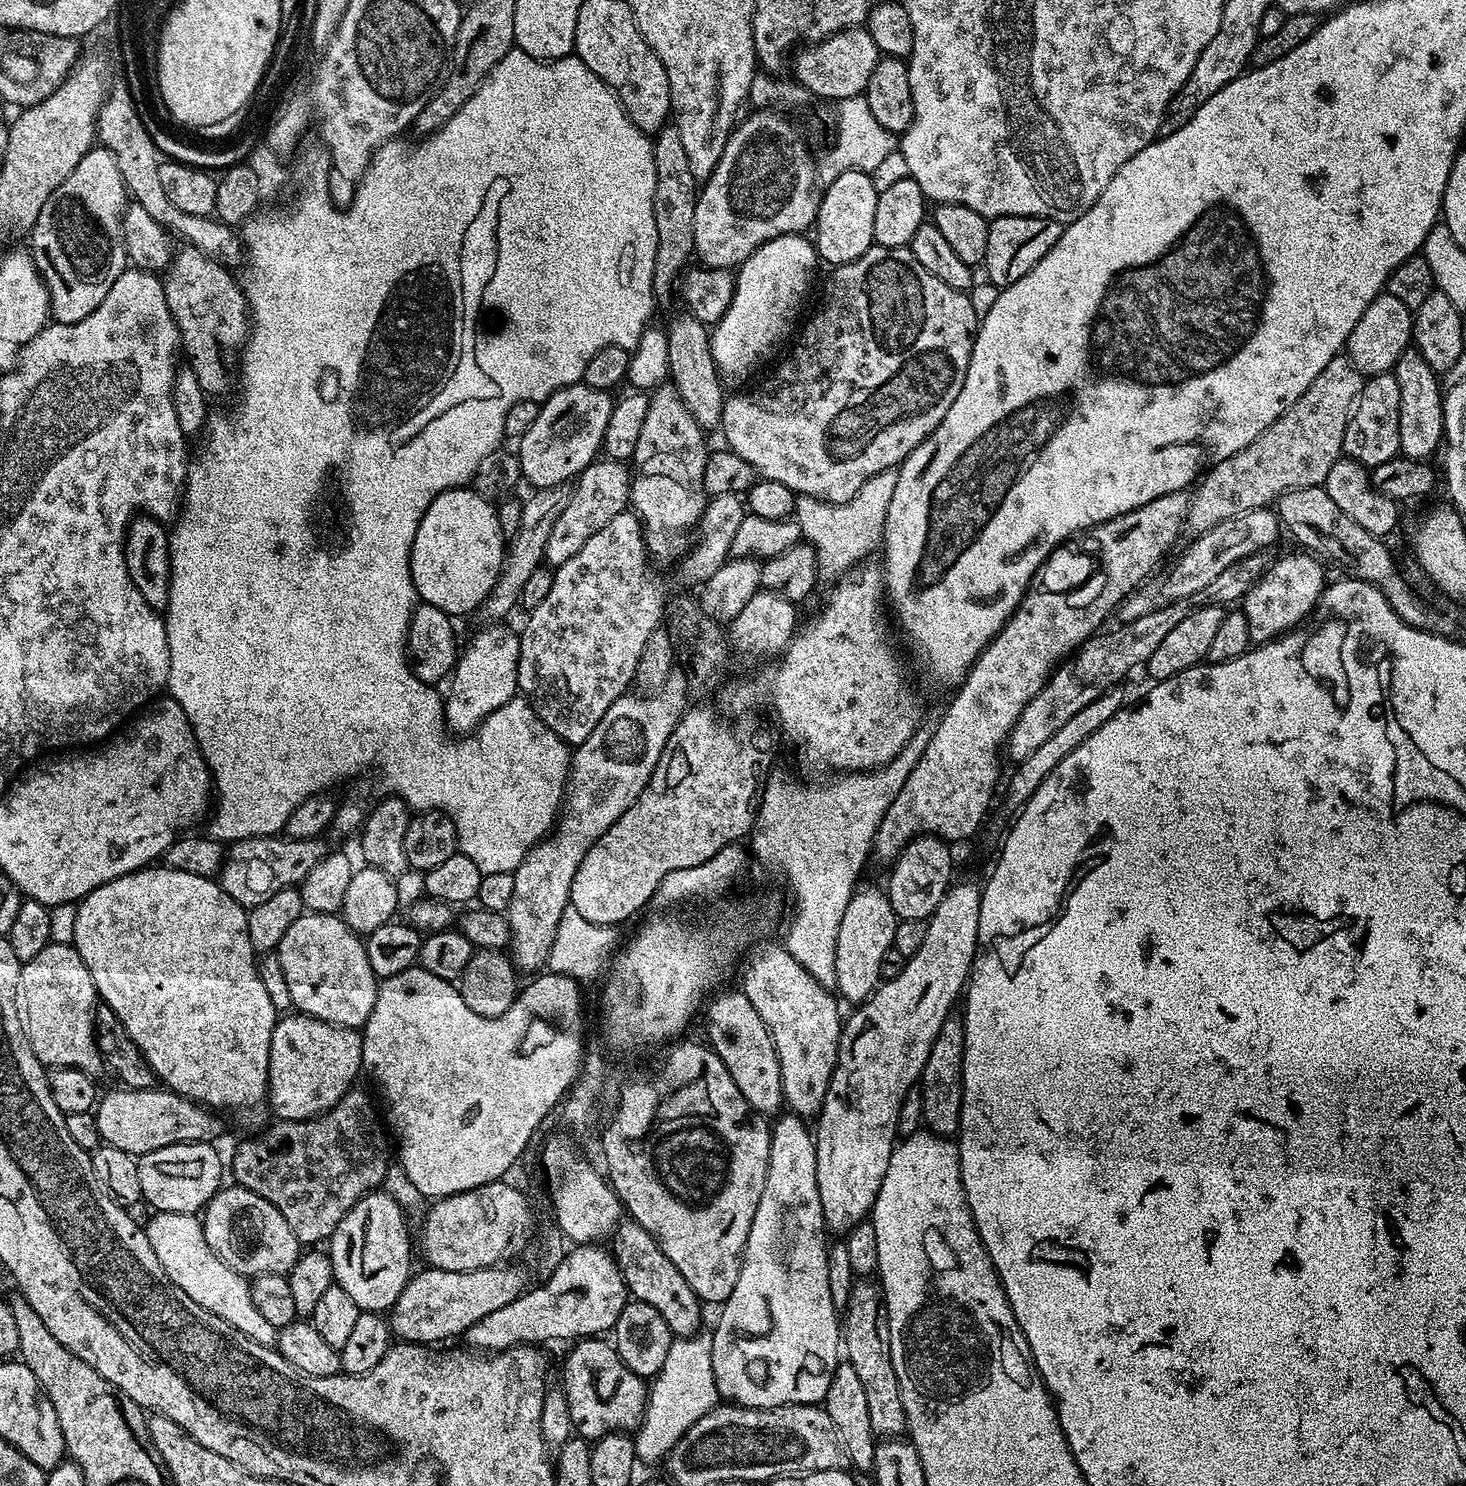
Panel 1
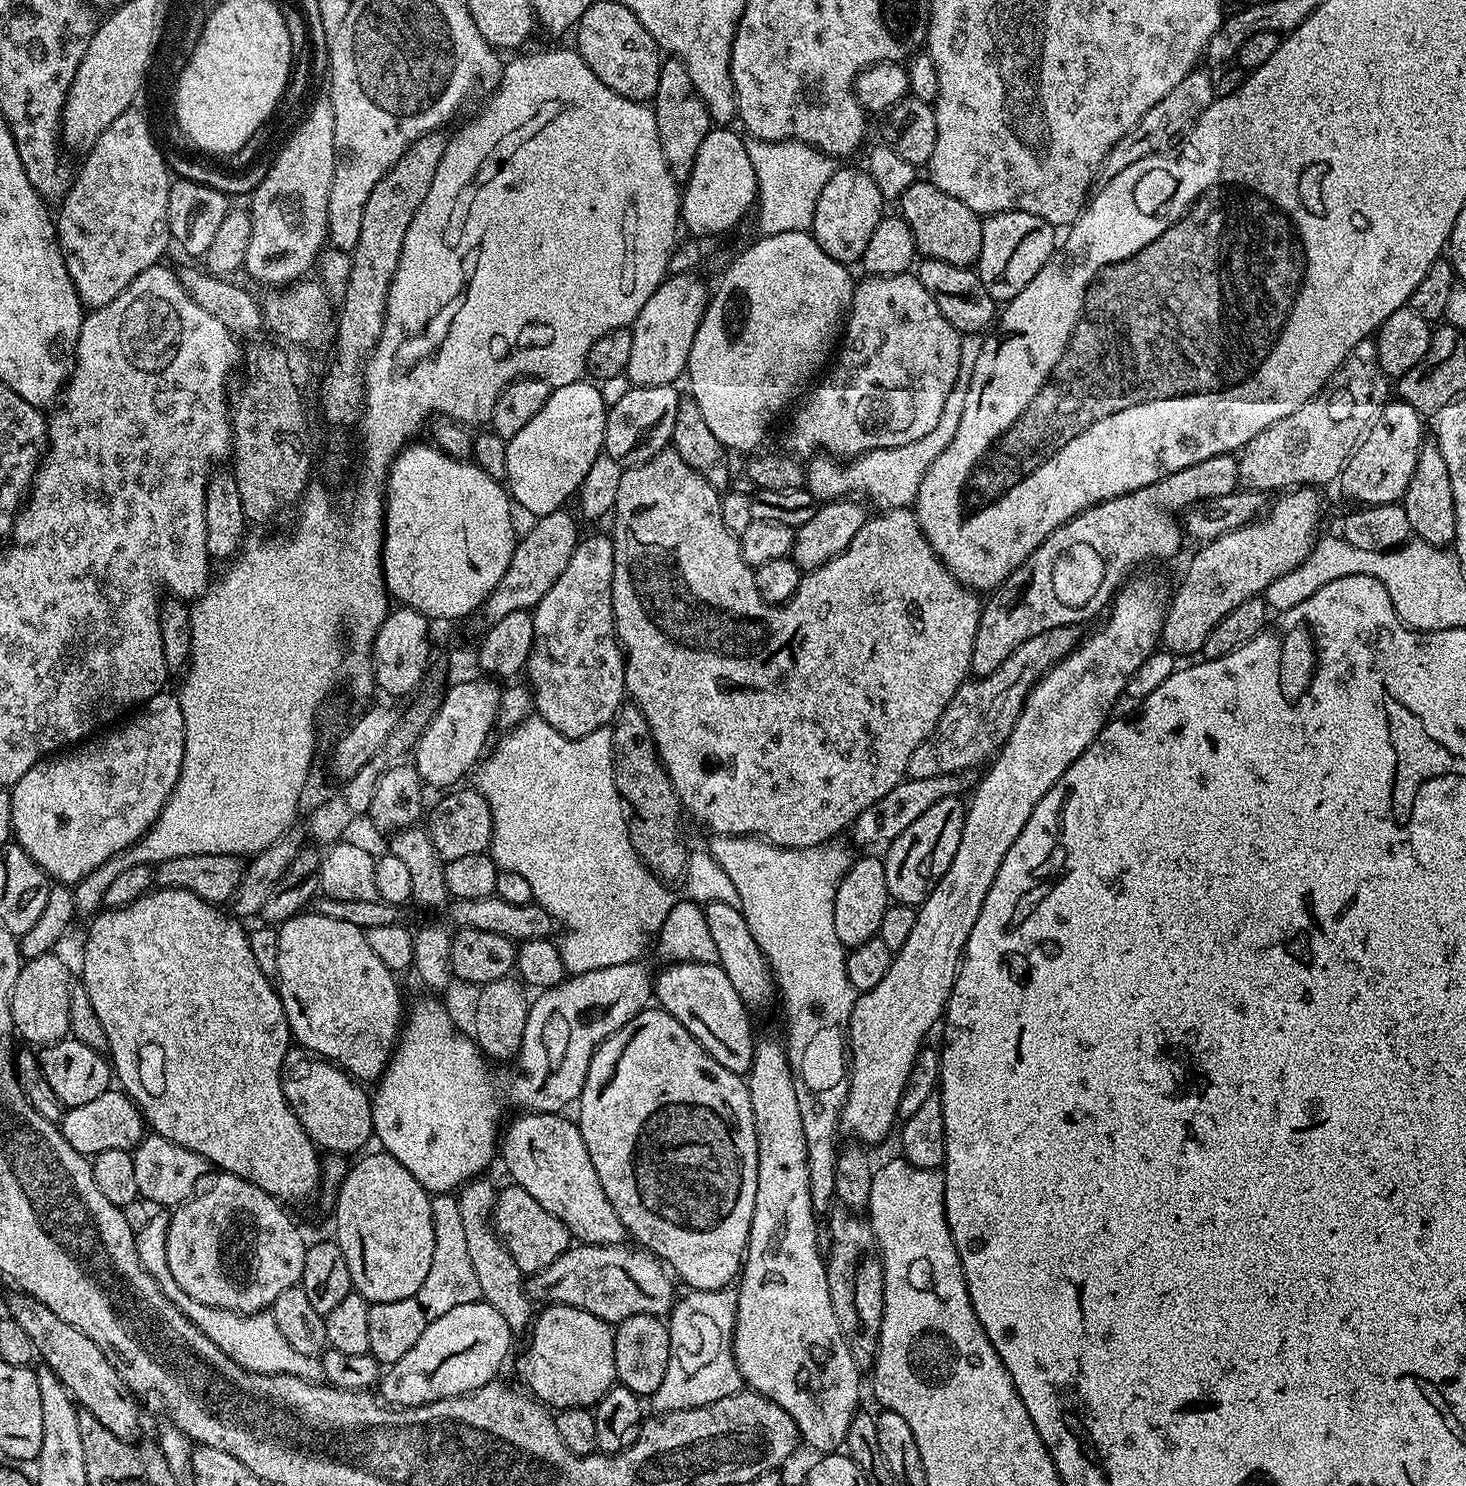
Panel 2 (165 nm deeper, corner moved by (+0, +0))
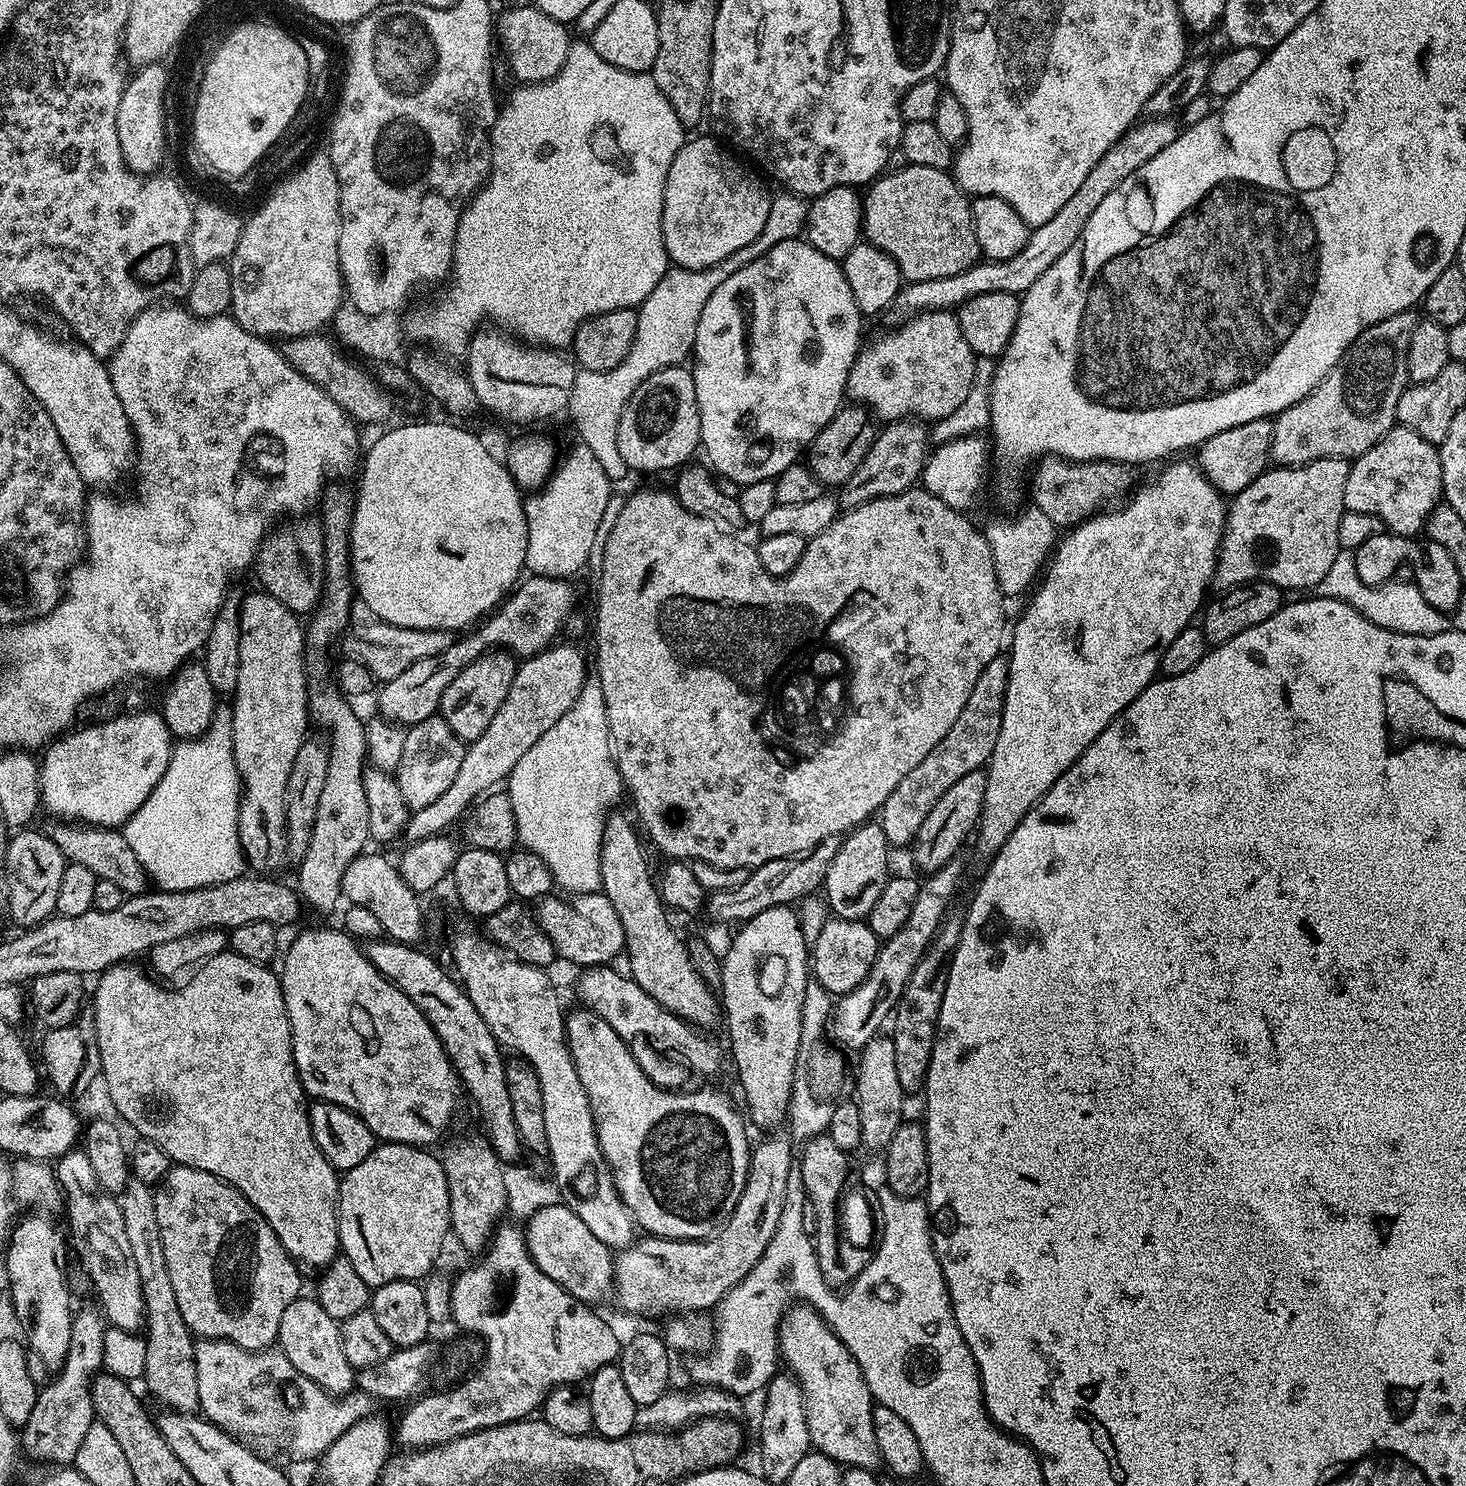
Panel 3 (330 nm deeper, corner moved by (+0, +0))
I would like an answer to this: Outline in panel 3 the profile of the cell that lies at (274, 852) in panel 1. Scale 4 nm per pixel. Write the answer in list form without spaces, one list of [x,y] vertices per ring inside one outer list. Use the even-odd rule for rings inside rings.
[[[56,822],[50,829],[52,841],[62,850],[68,864],[86,866],[96,875],[96,879],[105,879],[114,882],[119,890],[128,896],[138,896],[149,891],[150,881],[148,872],[138,862],[138,854],[130,850],[130,842],[126,842],[123,831],[115,828],[98,828],[94,824],[81,824],[79,822]]]

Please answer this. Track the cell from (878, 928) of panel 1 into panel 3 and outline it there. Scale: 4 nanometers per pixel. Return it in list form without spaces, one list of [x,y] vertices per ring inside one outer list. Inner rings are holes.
[[[865,822],[841,839],[840,849],[838,854],[834,854],[834,862],[830,862],[830,870],[826,874],[822,889],[823,895],[828,895],[826,904],[833,917],[842,920],[864,920],[870,914],[870,910],[874,910],[874,902],[878,902],[882,886],[886,886],[890,875],[888,852],[890,853],[890,845],[879,822]]]

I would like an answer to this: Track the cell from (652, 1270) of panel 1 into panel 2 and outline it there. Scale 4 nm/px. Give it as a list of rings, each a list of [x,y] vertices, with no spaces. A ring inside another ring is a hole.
[[[554,1112],[520,1114],[502,1132],[504,1168],[512,1175],[511,1183],[526,1190],[538,1206],[546,1206],[579,1243],[623,1244],[624,1227],[614,1206],[610,1206],[610,1198],[606,1198],[606,1190],[602,1190],[602,1182],[598,1182],[598,1170],[594,1170],[594,1162],[590,1162],[580,1125],[573,1121],[571,1124],[566,1117]]]

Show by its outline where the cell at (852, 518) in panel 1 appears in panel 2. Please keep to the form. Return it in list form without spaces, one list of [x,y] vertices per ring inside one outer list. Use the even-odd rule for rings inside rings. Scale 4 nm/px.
[[[966,332],[961,335],[958,378],[950,394],[946,396],[946,406],[942,406],[938,426],[934,426],[930,434],[925,434],[923,438],[918,438],[914,442],[906,442],[906,446],[870,450],[847,462],[831,454],[817,453],[809,459],[811,462],[805,467],[805,487],[808,492],[818,502],[843,500],[853,494],[859,494],[861,497],[869,496],[880,510],[909,507],[915,501],[930,466],[934,466],[934,462],[941,457],[942,450],[946,450],[946,446],[950,446],[950,442],[954,442],[954,436],[958,434],[962,414],[966,411],[966,393],[970,390],[970,378],[974,378],[974,366],[982,354],[984,338],[984,332]]]

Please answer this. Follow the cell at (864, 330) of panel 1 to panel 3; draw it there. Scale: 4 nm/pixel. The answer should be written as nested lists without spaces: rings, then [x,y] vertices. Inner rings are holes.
[[[951,311],[918,312],[907,317],[905,324],[897,326],[893,332],[884,332],[873,344],[865,343],[856,356],[854,366],[848,375],[847,395],[855,403],[865,407],[873,417],[891,422],[912,417],[925,422],[935,422],[954,414],[970,386],[974,382],[974,366],[977,355],[970,342],[962,338],[959,319]]]

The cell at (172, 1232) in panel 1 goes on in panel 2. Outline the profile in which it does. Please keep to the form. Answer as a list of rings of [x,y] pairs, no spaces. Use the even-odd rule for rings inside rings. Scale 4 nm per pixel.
[[[167,1215],[152,1216],[141,1228],[139,1225],[136,1232],[138,1258],[142,1262],[142,1266],[146,1266],[146,1270],[156,1279],[162,1294],[166,1294],[166,1298],[170,1298],[170,1302],[174,1302],[174,1306],[178,1306],[178,1310],[182,1310],[182,1314],[186,1314],[186,1318],[190,1318],[190,1322],[194,1322],[194,1326],[198,1326],[198,1330],[202,1330],[202,1334],[206,1334],[206,1338],[210,1338],[210,1342],[214,1342],[230,1359],[238,1362],[238,1366],[262,1374],[290,1374],[303,1380],[323,1381],[324,1367],[320,1364],[319,1359],[294,1350],[294,1346],[290,1346],[290,1342],[286,1342],[282,1330],[278,1330],[278,1322],[274,1322],[271,1311],[245,1314],[231,1312],[225,1308],[206,1306],[206,1302],[198,1302],[195,1298],[190,1298],[190,1294],[186,1294],[186,1290],[182,1290],[182,1286],[178,1286],[166,1260],[168,1221]]]

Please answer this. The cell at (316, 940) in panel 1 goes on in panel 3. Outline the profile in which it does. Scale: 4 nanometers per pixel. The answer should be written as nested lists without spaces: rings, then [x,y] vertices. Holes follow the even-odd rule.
[[[339,927],[336,928],[312,928],[309,932],[302,933],[289,946],[288,953],[284,956],[284,969],[279,969],[278,972],[282,994],[286,1002],[286,1014],[290,1018],[294,1062],[305,1093],[316,1100],[325,1100],[350,1110],[371,1130],[377,1141],[390,1144],[414,1144],[417,1146],[432,1146],[428,1144],[436,1144],[440,1139],[443,1141],[449,1135],[449,1133],[447,1134],[448,1127],[452,1124],[452,1115],[456,1112],[456,1103],[460,1100],[460,1094],[462,1096],[460,1075],[454,1070],[454,1066],[450,1062],[450,1058],[446,1054],[434,1026],[430,1026],[430,1022],[422,1014],[422,1010],[418,1010],[418,1006],[414,1006],[414,1002],[410,1002],[410,998],[406,998],[406,994],[402,989],[391,984],[369,962],[367,955],[362,951],[361,945],[353,937]]]

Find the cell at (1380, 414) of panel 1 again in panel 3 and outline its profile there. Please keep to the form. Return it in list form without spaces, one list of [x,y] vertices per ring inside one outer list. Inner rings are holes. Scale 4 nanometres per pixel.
[[[1397,426],[1351,461],[1344,507],[1349,512],[1374,514],[1387,531],[1416,538],[1425,531],[1428,515],[1441,503],[1443,491],[1437,445],[1426,442],[1426,438],[1418,438],[1414,430]]]

